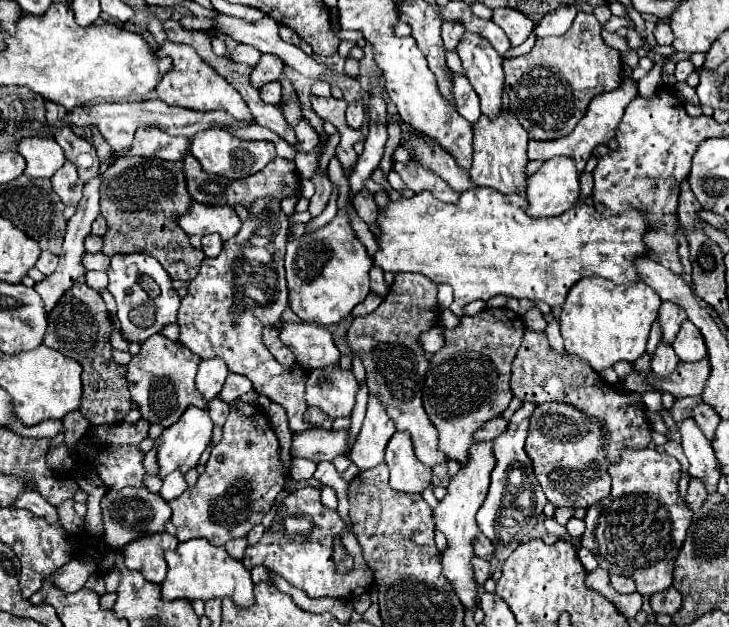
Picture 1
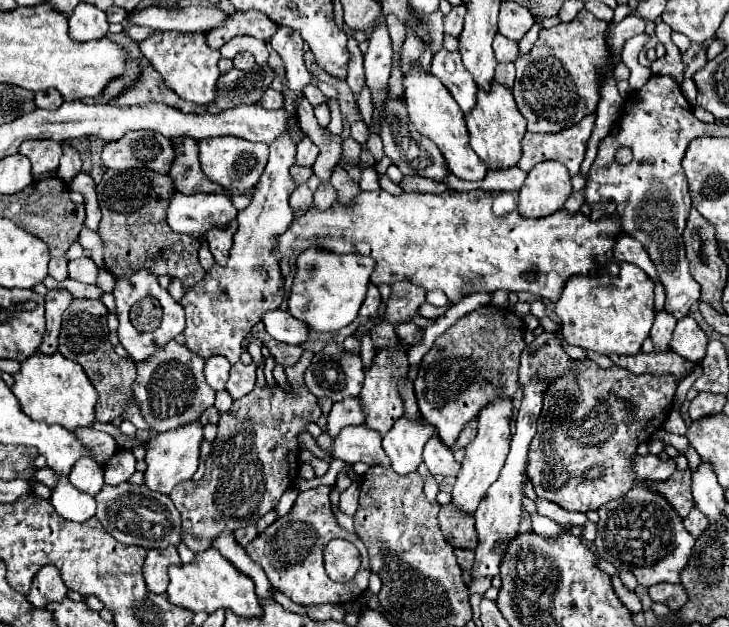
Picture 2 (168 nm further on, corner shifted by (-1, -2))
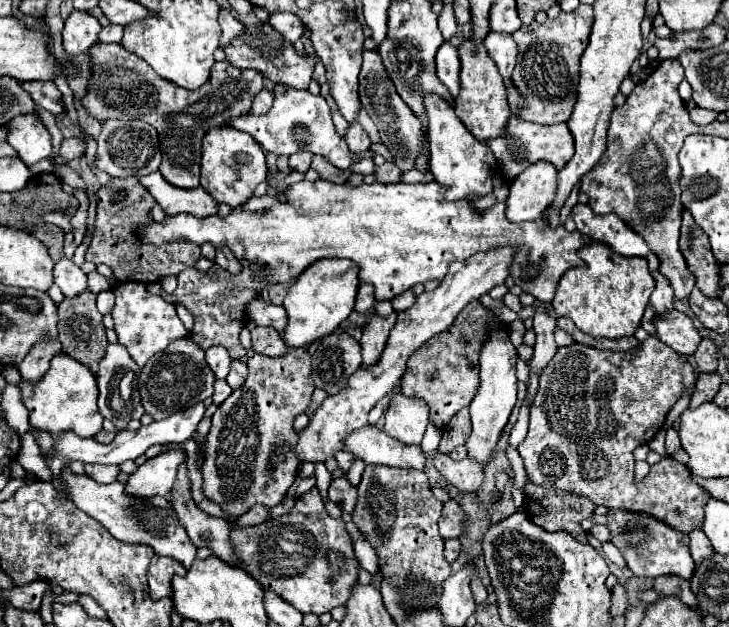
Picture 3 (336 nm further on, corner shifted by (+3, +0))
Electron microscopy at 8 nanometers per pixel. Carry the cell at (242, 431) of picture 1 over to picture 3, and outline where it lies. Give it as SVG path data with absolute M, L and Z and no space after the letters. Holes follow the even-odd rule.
M290 349L282 357L268 357L254 353L248 359L248 377L242 387L232 391L232 395L218 405L216 413L212 415L212 429L208 433L208 447L206 447L206 461L202 465L202 477L204 477L204 495L218 503L230 517L240 517L254 505L278 505L284 497L290 485L294 483L298 475L298 459L294 459L294 439L296 431L292 427L294 417L298 413L304 413L310 405L314 381L312 381L312 367L310 367L310 355L306 349ZM274 453L282 453L286 459L284 463L276 465L276 469L270 469L270 459Z

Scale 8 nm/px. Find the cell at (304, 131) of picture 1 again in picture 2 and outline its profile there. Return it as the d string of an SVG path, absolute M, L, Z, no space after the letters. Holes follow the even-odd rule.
M302 137L302 141L298 143L298 153L296 153L296 163L298 165L308 165L312 167L314 161L318 157L318 147L308 139L308 137Z

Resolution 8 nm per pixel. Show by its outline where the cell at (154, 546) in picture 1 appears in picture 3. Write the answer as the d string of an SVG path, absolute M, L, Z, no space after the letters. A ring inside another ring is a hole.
M154 555L150 569L148 569L148 585L150 585L150 597L154 601L172 597L172 577L174 575L186 575L186 567L182 567L176 559L172 557L162 557Z

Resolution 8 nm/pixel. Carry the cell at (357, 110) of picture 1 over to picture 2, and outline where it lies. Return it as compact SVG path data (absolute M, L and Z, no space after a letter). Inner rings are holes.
M356 121L350 129L352 129L352 137L354 137L360 145L364 145L366 139L368 139L368 127L366 127L366 123L364 123L364 121Z

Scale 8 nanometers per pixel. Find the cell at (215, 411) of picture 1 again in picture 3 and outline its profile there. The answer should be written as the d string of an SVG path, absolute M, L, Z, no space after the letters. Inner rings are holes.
M216 379L216 383L214 383L214 395L212 395L212 401L216 403L216 405L220 405L228 395L232 393L232 389L230 389L230 385L226 383L226 379Z

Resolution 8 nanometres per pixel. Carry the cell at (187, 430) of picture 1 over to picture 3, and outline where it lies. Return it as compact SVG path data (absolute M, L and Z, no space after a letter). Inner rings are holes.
M166 451L154 459L142 463L126 483L126 495L130 497L166 497L174 485L178 465L186 461L184 451Z

